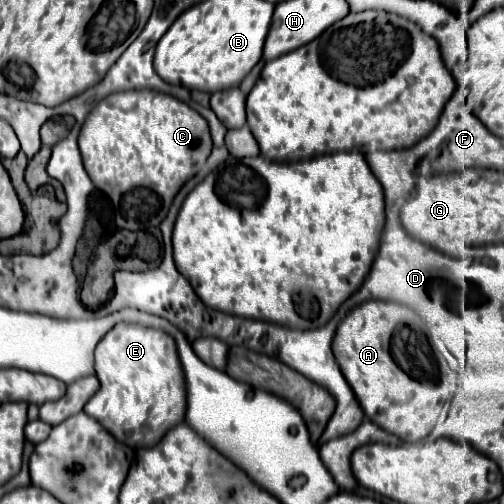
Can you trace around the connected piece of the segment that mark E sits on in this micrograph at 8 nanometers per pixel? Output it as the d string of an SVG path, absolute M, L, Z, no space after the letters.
M116 324L96 348L96 376L100 390L84 412L98 420L118 442L132 448L152 448L166 430L186 416L186 380L176 342L162 330L138 324Z

